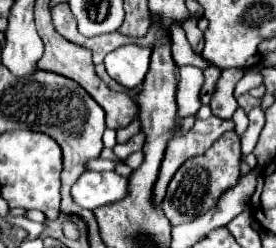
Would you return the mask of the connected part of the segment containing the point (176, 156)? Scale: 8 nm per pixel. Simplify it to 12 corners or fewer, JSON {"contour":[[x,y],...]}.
{"contour":[[209,117],[167,143],[157,179],[155,201],[161,203],[173,173],[201,155],[225,131],[231,119]]}

